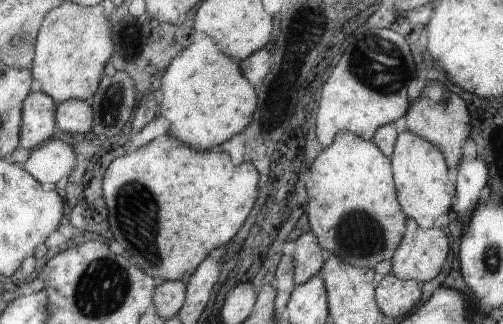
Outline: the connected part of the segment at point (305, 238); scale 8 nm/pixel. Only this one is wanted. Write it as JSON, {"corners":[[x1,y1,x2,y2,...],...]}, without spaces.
{"corners":[[312,230,304,232,292,246,288,246,286,252,294,258,294,272,298,286,304,286,314,276,318,276,328,262,324,258,324,248]]}

